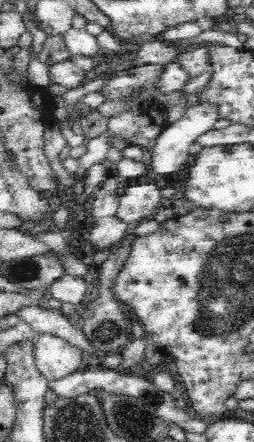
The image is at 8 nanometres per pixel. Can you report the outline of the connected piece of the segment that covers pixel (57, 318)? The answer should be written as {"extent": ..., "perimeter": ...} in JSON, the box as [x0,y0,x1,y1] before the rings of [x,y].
{"extent":[17,306,98,354],"perimeter":[[[28,306],[18,310],[17,314],[39,334],[51,333],[53,336],[69,341],[72,346],[82,349],[86,354],[98,353],[82,328],[79,325],[76,326],[75,321],[64,315],[62,309],[44,310],[37,306]]]}

